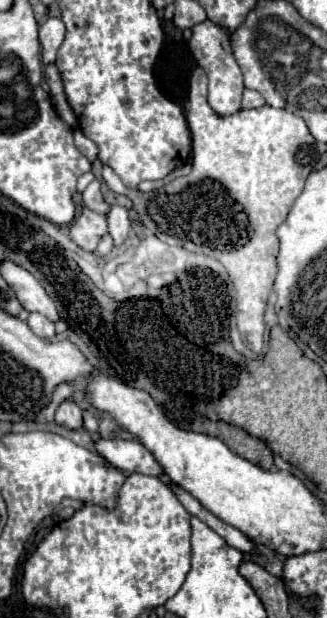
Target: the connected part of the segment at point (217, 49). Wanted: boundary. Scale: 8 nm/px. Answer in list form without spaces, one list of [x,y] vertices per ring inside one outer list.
[[[204,20],[192,28],[192,38],[188,44],[190,44],[190,50],[192,50],[198,66],[202,66],[208,74],[208,102],[210,102],[212,110],[220,116],[238,112],[244,84],[242,84],[240,66],[236,64],[236,60],[232,56],[228,34],[220,26],[212,24],[210,20]]]

